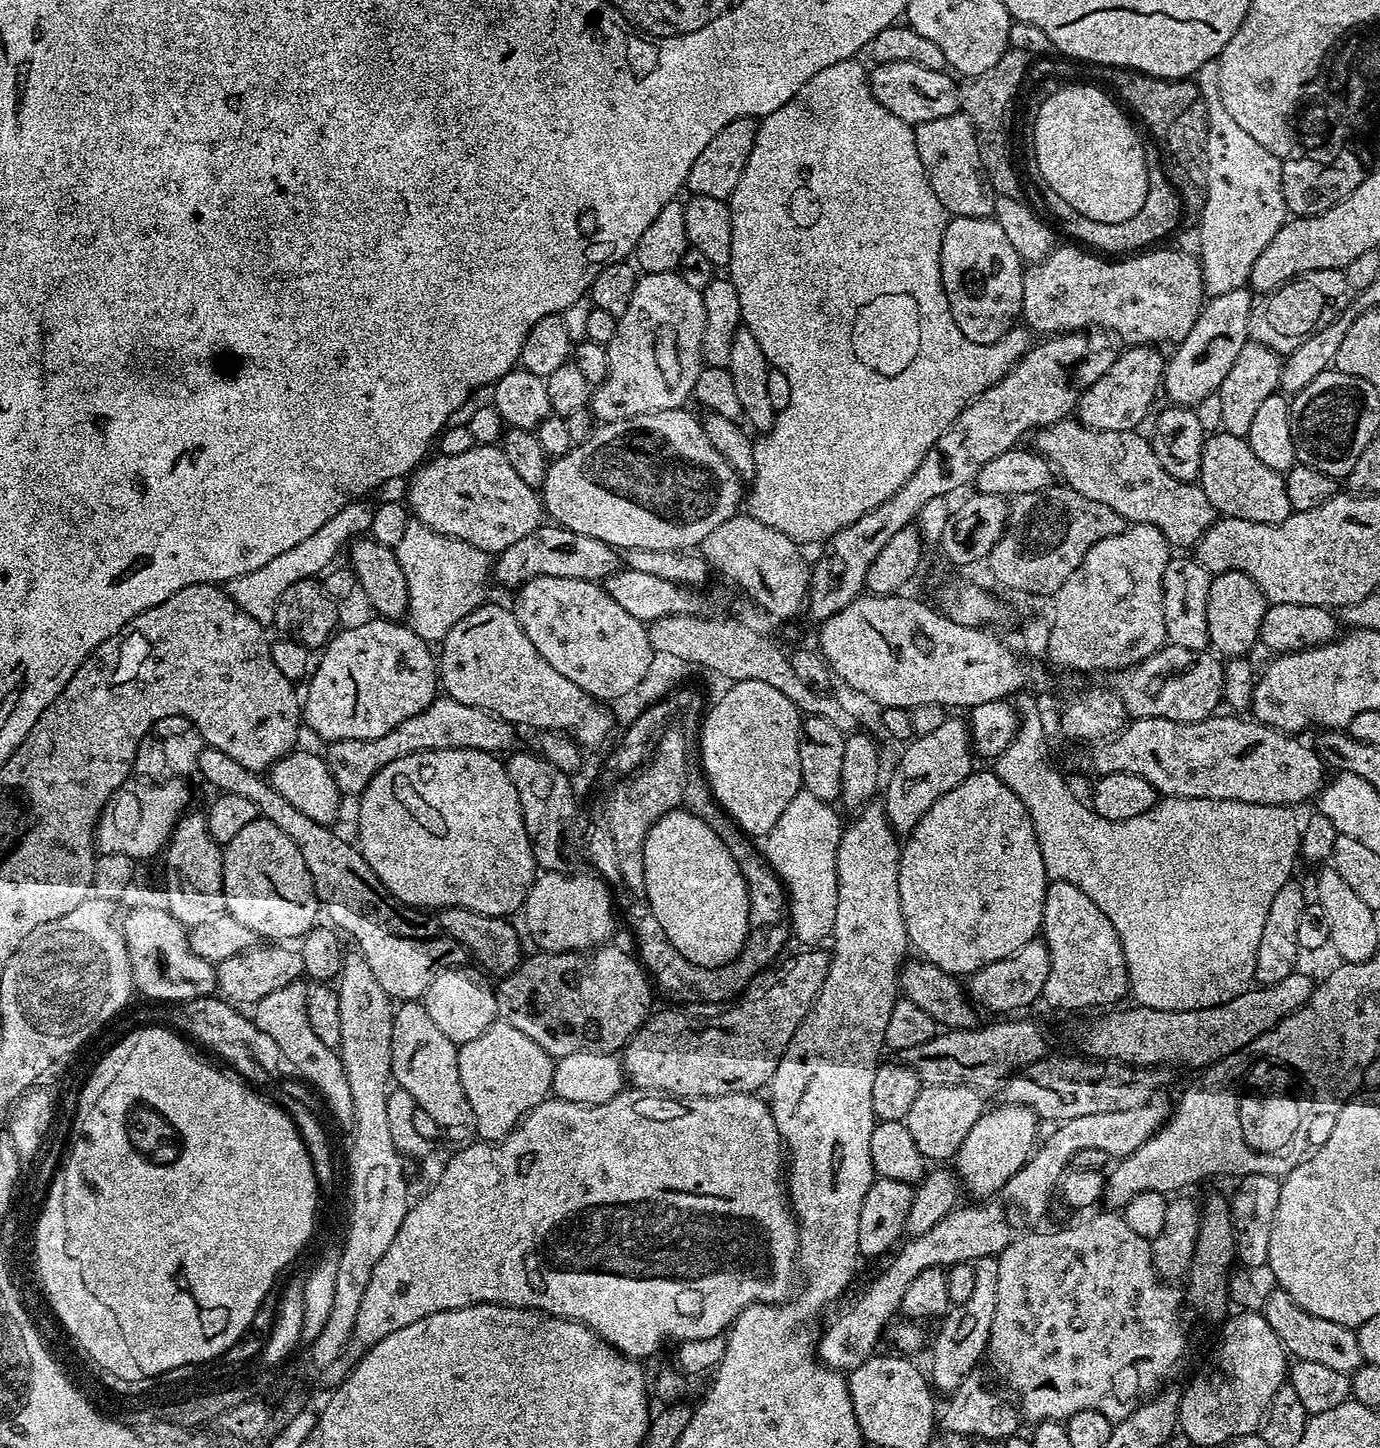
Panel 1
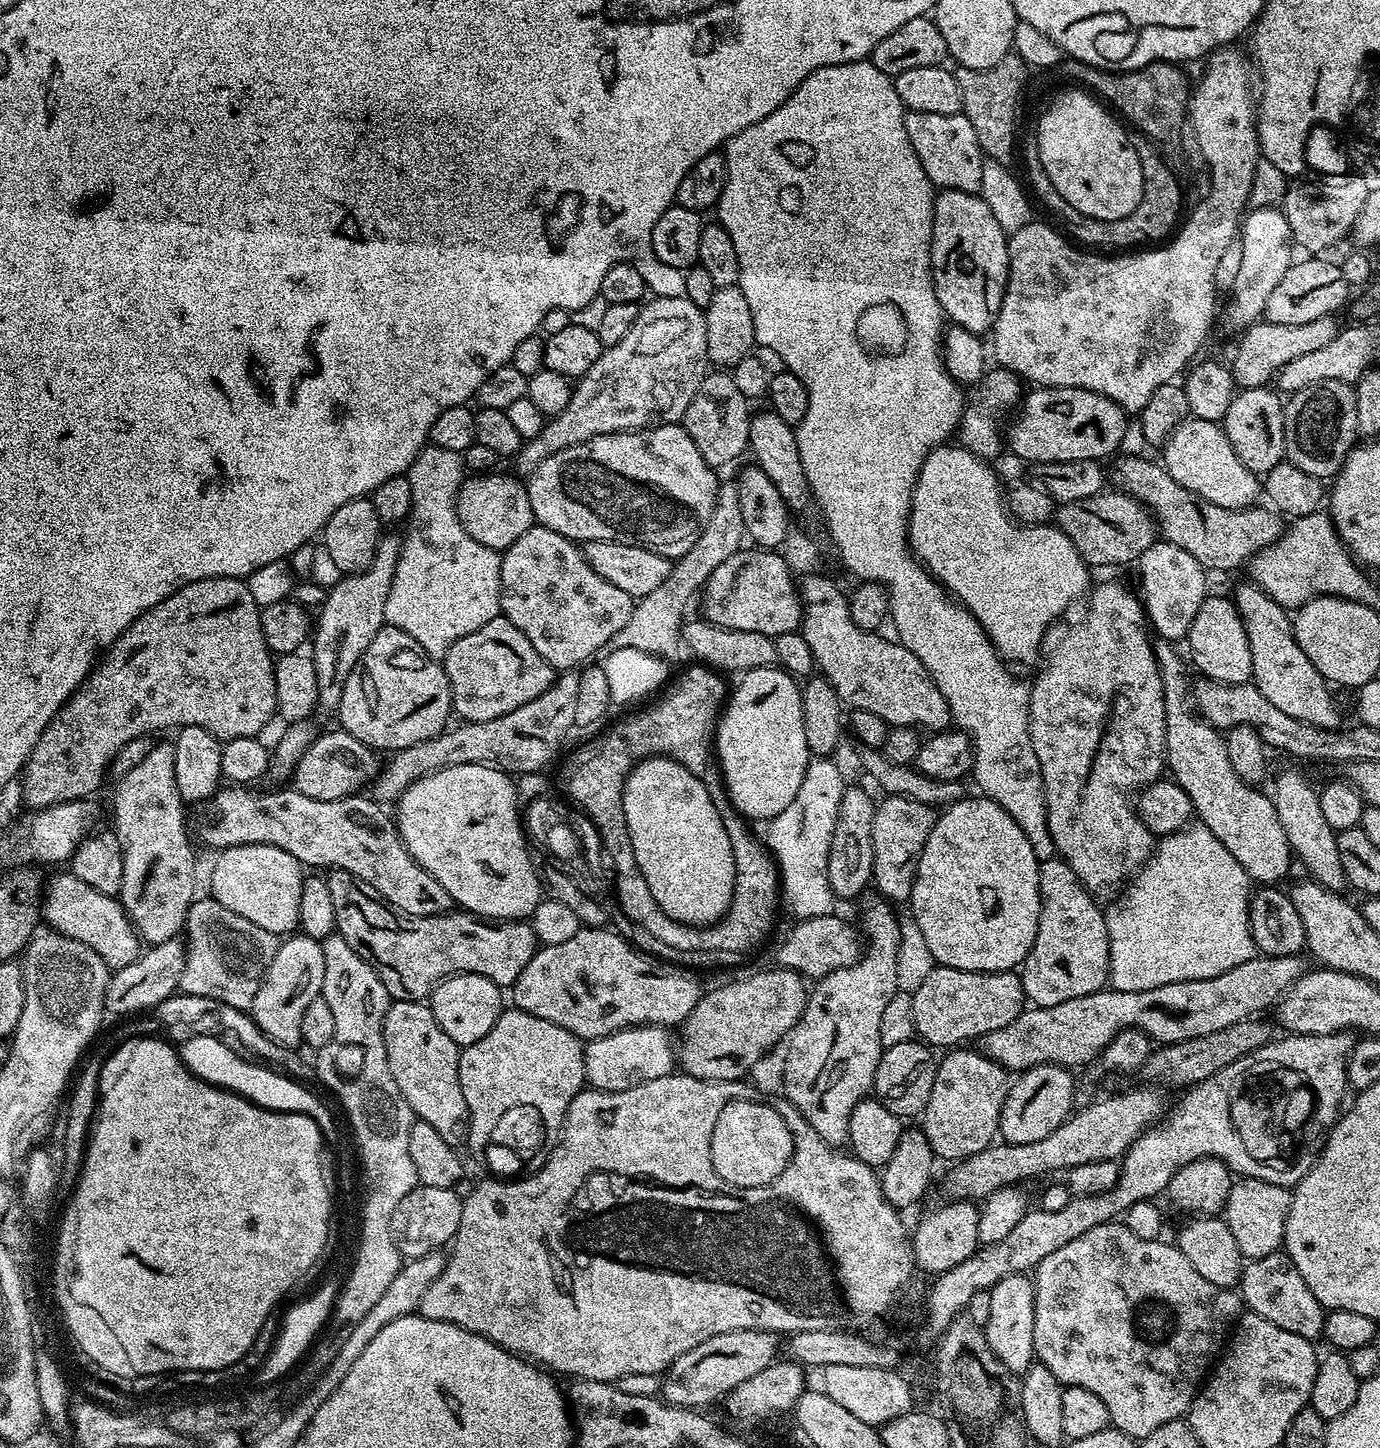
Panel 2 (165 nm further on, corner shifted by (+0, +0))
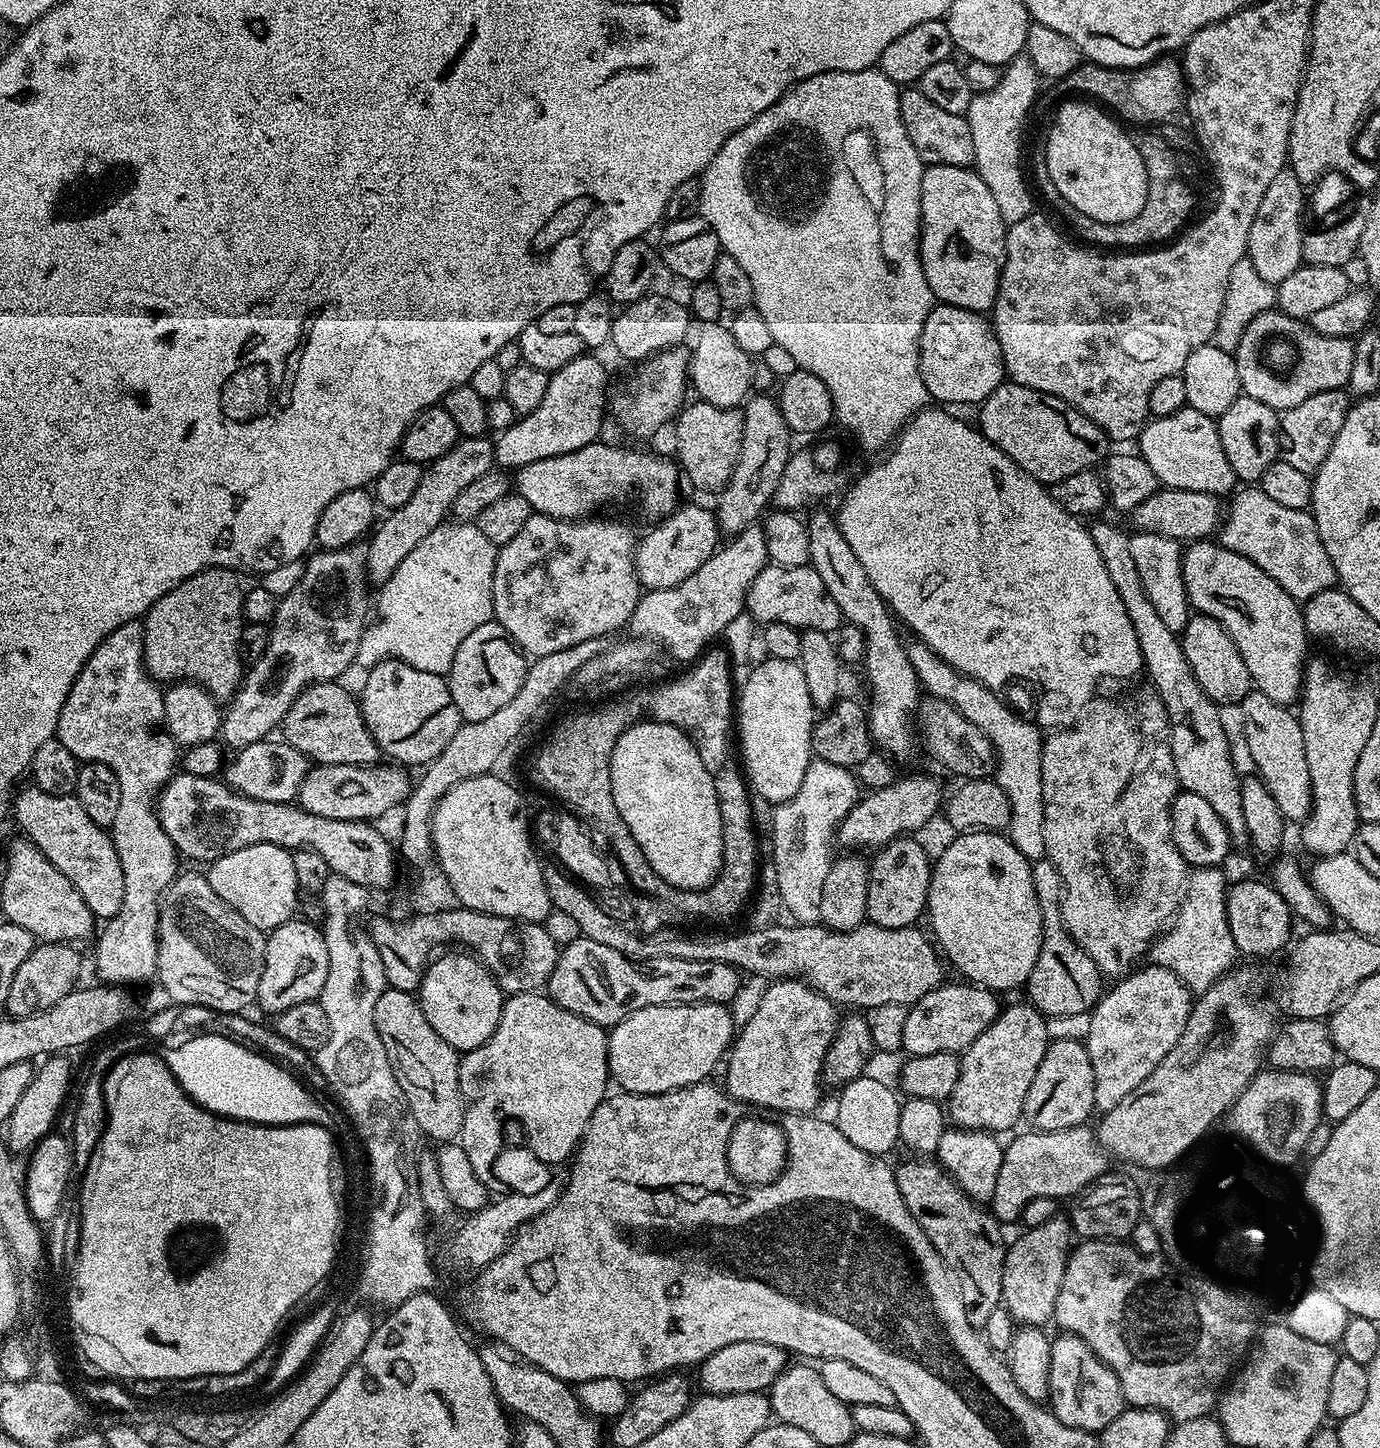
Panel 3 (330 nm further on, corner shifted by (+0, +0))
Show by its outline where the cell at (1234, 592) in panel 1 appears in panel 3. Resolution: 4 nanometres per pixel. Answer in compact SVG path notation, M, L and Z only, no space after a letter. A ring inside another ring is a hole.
M1189 615L1188 624L1182 633L1182 643L1186 662L1190 662L1190 670L1194 670L1198 686L1206 690L1206 694L1217 706L1239 705L1253 691L1254 685L1246 670L1246 662L1242 662L1242 654L1238 654L1238 646L1234 646L1230 634L1226 634L1224 627L1214 618Z

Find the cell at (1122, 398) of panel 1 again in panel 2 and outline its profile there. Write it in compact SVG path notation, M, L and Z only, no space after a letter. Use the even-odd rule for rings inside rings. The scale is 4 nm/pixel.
M1036 386L1031 389L1033 392L1023 397L1022 405L1012 429L1007 429L1006 440L1012 443L1012 452L1029 460L1032 466L1038 464L1053 464L1054 462L1074 462L1075 460L1098 460L1103 461L1104 456L1116 452L1124 435L1128 432L1129 413L1110 398L1099 396L1097 392L1091 392L1085 388L1045 388Z

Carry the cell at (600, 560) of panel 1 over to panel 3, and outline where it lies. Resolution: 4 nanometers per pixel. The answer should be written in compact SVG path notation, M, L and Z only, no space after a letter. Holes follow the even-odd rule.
M686 504L677 507L675 512L652 526L637 543L636 577L645 589L662 590L678 586L678 582L686 582L686 578L690 578L690 574L694 574L702 562L709 560L721 543L722 533L716 522L715 511L700 504Z

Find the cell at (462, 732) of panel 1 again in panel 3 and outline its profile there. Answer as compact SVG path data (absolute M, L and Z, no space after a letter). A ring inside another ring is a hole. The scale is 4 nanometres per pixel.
M265 738L239 749L222 769L222 779L232 791L258 802L293 803L310 767L308 757L280 738Z

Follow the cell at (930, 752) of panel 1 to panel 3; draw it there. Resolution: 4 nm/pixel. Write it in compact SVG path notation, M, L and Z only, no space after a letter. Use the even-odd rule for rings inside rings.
M905 834L896 837L885 844L883 848L871 857L868 870L868 915L871 923L883 928L911 928L917 923L916 919L925 915L928 906L928 887L932 877L933 861L928 860L928 852L911 835Z

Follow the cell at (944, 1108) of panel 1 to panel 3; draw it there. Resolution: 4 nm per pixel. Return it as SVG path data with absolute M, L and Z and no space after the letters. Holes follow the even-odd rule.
M1030 1002L1023 1003L1007 1005L996 1021L959 1053L958 1082L954 1082L946 1101L947 1119L955 1127L1001 1134L1011 1133L1011 1128L1021 1123L1026 1093L1050 1043L1049 1021L1044 1013Z

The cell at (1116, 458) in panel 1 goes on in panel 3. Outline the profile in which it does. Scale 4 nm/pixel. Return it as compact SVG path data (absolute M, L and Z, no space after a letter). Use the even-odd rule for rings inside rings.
M1259 486L1241 487L1232 498L1232 505L1229 508L1227 505L1226 515L1218 529L1218 542L1223 548L1234 550L1234 554L1242 554L1242 558L1250 558L1250 562L1254 562L1258 570L1270 574L1270 578L1274 578L1278 586L1282 586L1282 590L1286 590L1286 594L1293 596L1297 602L1308 601L1322 591L1337 587L1334 562L1330 562L1330 554L1326 554L1326 546L1322 546L1322 538L1318 538L1318 526L1311 511L1289 510L1287 506L1281 506L1262 494Z

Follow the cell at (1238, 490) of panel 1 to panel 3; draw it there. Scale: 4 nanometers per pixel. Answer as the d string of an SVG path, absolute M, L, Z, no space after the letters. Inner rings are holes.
M1185 406L1174 414L1149 419L1140 431L1139 444L1139 455L1144 457L1165 488L1198 490L1223 497L1224 492L1231 493L1237 487L1238 481L1226 458L1226 450L1222 450L1217 421L1198 410Z

